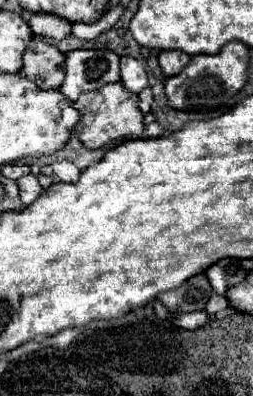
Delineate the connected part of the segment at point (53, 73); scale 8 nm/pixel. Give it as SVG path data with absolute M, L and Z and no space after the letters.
M32 37L24 51L22 75L40 89L58 89L64 81L64 53L40 37Z

